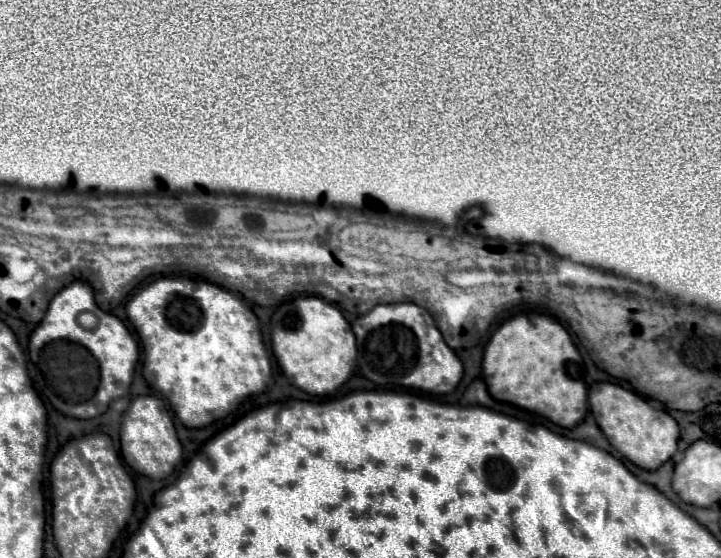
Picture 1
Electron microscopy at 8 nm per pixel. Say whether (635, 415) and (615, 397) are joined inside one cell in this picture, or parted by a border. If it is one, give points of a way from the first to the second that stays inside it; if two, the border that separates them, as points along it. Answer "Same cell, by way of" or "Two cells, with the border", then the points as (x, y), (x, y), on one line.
Same cell, by way of (623, 411)

